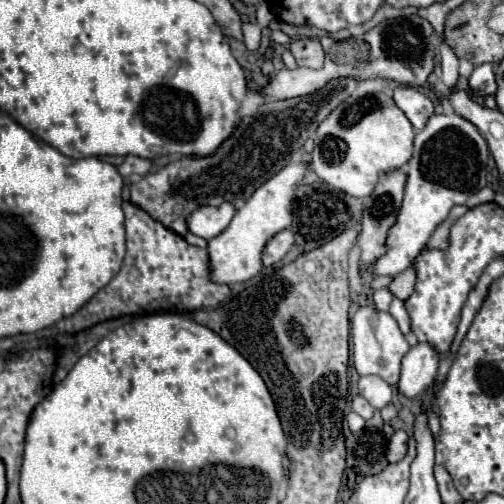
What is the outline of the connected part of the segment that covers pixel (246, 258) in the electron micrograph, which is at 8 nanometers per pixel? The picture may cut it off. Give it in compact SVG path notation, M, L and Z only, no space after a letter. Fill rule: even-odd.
M303 164L285 166L271 180L267 180L267 184L261 184L243 204L243 208L235 212L231 224L209 242L207 254L211 282L231 286L235 282L245 282L253 278L261 270L261 252L265 248L265 242L277 232L291 226L291 204L295 200L295 186L305 176L305 170L307 168Z

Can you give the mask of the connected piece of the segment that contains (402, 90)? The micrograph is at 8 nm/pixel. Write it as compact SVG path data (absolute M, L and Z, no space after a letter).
M405 84L395 86L393 100L405 112L405 116L409 118L415 130L421 130L427 118L433 116L433 102L413 86L405 86Z

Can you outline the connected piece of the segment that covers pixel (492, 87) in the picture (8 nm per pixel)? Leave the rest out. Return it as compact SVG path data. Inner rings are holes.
M481 64L473 70L473 74L469 76L469 90L475 96L483 96L483 98L495 94L497 84L495 84L495 74L491 64Z

